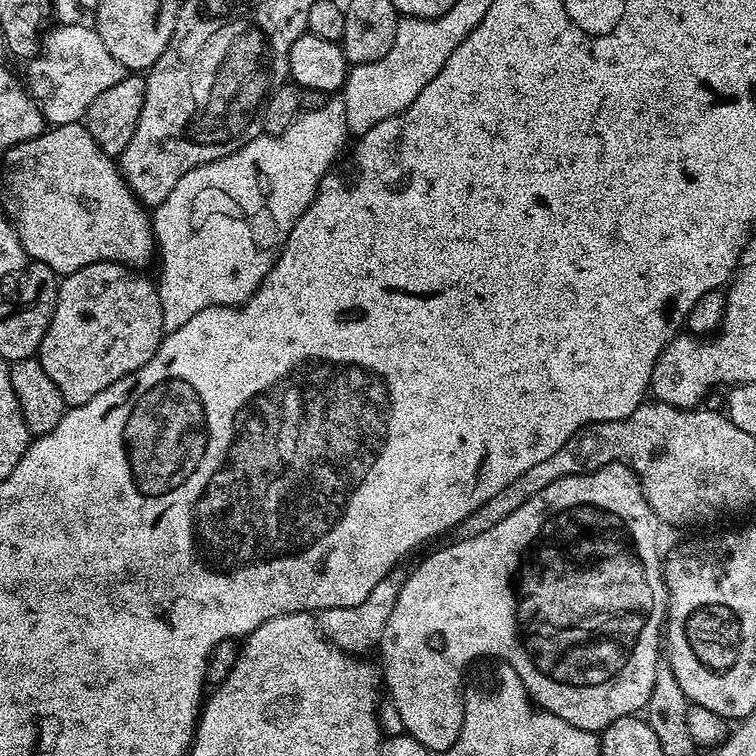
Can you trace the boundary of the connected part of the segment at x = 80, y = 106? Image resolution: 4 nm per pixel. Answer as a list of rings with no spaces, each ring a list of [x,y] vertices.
[[[87,23],[62,24],[43,37],[39,53],[27,61],[22,80],[32,99],[40,106],[49,125],[78,124],[87,117],[88,107],[102,94],[124,79],[126,70],[112,57],[110,50],[102,46],[102,38],[95,27]]]

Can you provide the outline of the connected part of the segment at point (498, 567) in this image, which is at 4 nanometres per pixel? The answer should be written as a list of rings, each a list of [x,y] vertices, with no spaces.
[[[621,462],[607,464],[581,476],[558,478],[558,482],[550,482],[546,490],[538,490],[538,494],[534,494],[530,502],[524,502],[518,510],[507,515],[490,530],[466,541],[453,539],[445,548],[430,553],[416,569],[413,567],[409,571],[378,645],[378,652],[384,659],[382,684],[387,695],[388,692],[392,695],[396,716],[404,727],[401,729],[407,735],[413,736],[421,746],[429,748],[433,754],[450,750],[462,730],[460,671],[464,664],[478,659],[479,656],[497,656],[497,661],[509,664],[518,674],[518,678],[522,678],[533,704],[570,722],[570,726],[578,726],[582,730],[599,734],[614,722],[618,722],[618,718],[637,715],[648,704],[650,690],[654,690],[654,678],[662,664],[662,629],[665,627],[668,611],[668,588],[664,584],[662,552],[660,556],[660,531],[662,525],[654,510],[650,510],[650,502],[646,502],[642,494],[640,479],[627,464]]]

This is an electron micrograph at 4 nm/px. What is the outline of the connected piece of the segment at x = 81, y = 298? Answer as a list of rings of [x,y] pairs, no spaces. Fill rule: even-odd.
[[[99,260],[96,264],[86,266],[77,272],[71,272],[69,276],[65,276],[59,281],[60,289],[56,295],[54,318],[50,322],[50,326],[46,330],[46,334],[40,343],[38,359],[42,370],[46,370],[46,374],[50,374],[50,379],[54,382],[54,386],[58,386],[58,390],[62,390],[62,398],[64,399],[65,405],[79,406],[90,402],[90,398],[94,398],[94,394],[102,394],[102,390],[106,390],[106,386],[118,382],[118,378],[122,378],[142,366],[146,366],[146,362],[150,362],[150,358],[154,358],[160,341],[164,339],[166,333],[164,323],[162,322],[162,306],[160,305],[160,294],[157,285],[153,283],[153,281],[151,284],[151,282],[143,276],[144,274],[143,271],[126,264],[115,264],[112,260]]]

